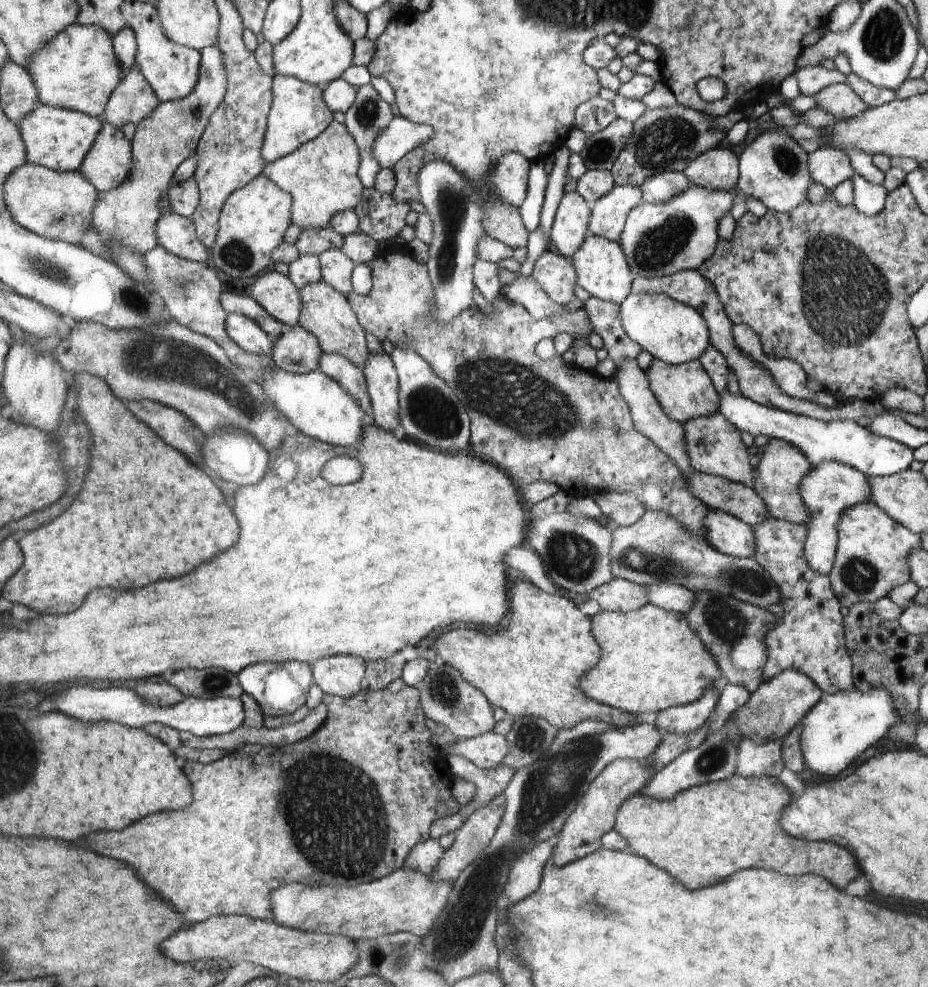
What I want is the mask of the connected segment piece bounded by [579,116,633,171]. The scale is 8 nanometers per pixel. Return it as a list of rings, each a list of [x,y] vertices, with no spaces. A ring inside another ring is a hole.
[[[618,116],[606,128],[589,135],[584,151],[579,153],[587,170],[610,171],[632,135],[633,124]]]

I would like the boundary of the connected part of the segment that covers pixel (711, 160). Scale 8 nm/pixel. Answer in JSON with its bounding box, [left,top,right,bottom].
[682,146,739,193]

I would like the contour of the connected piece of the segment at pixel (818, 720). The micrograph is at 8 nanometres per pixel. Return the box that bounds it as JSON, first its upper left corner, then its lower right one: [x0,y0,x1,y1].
[799,686,902,778]

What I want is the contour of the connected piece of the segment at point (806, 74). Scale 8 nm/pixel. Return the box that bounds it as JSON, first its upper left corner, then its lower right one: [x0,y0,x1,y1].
[794,65,847,97]

